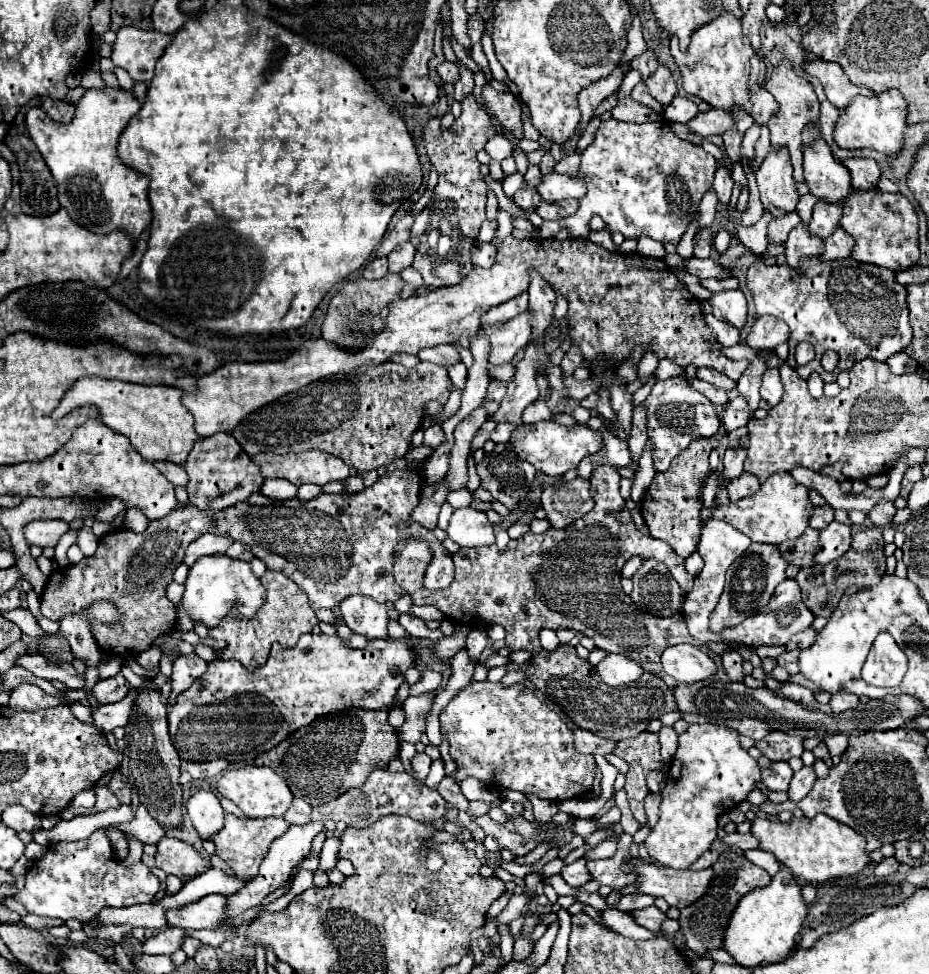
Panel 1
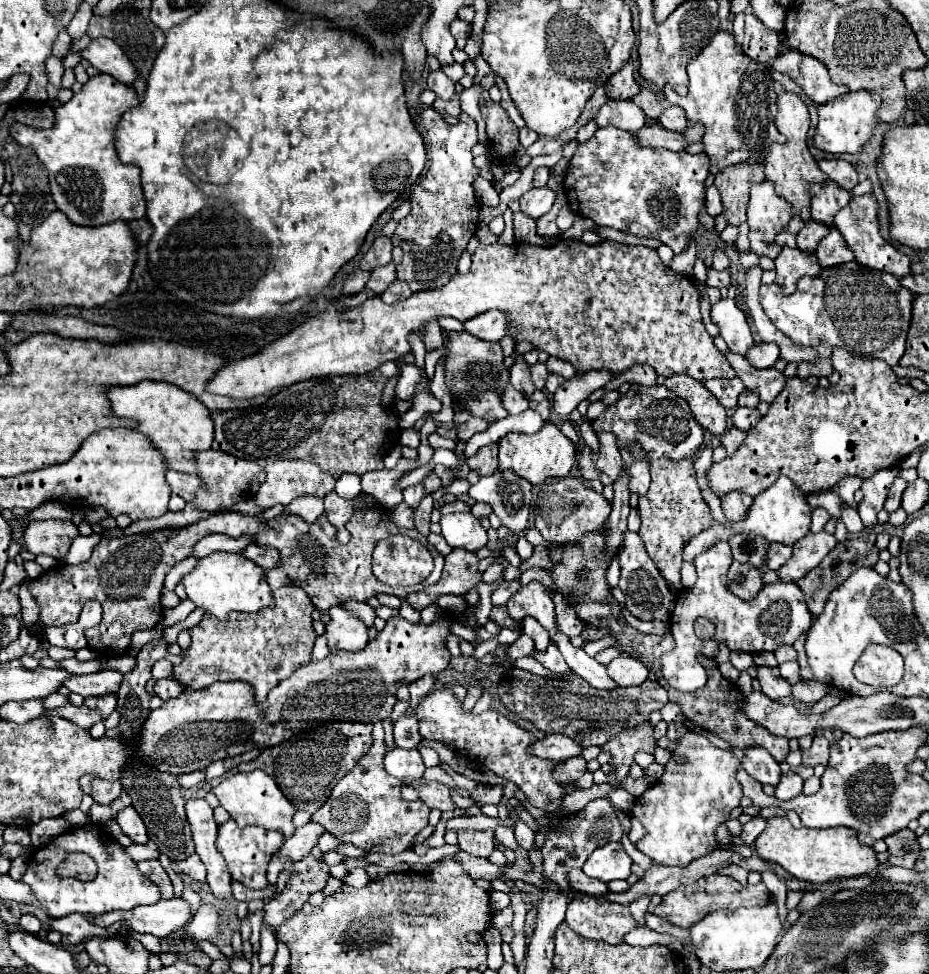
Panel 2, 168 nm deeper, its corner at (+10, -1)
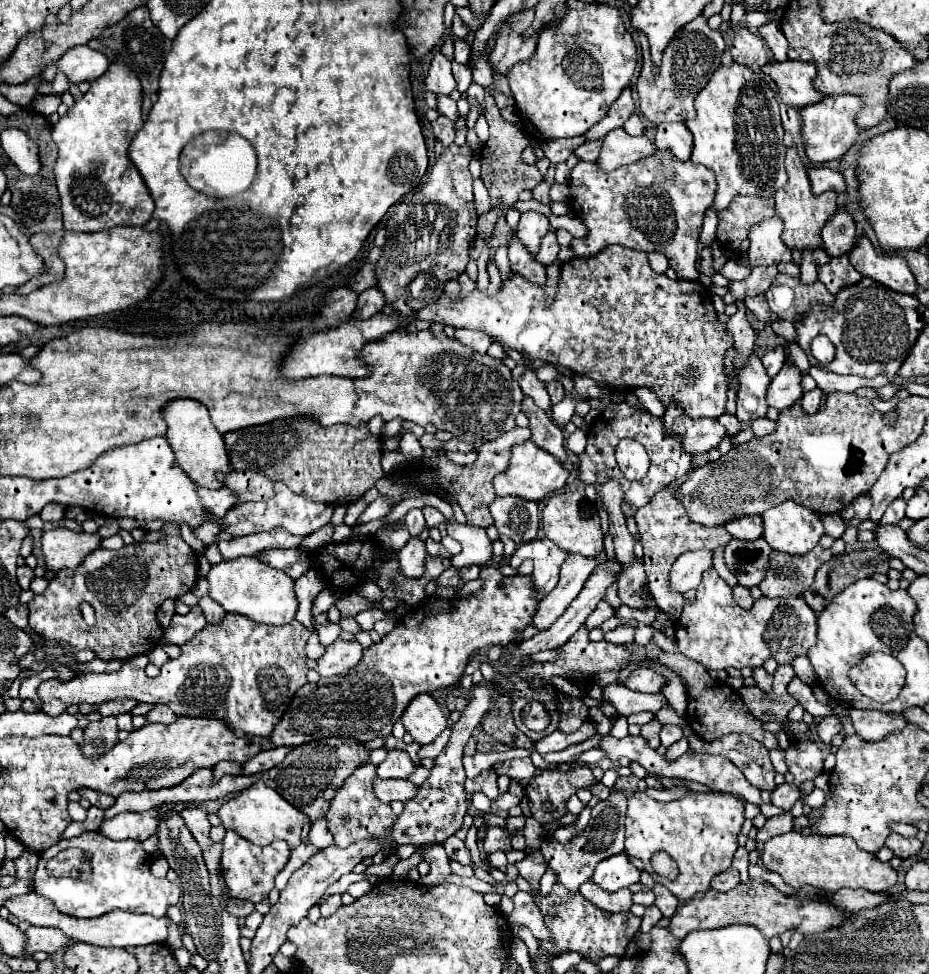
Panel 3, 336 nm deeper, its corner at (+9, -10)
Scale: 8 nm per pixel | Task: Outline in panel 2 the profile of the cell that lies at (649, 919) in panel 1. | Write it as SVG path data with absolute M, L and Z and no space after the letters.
M580 894L580 898L570 900L564 922L568 922L568 926L576 934L580 934L580 938L584 938L584 940L602 940L602 942L608 942L612 946L622 944L624 936L632 928L636 928L636 920L632 918L628 906L620 906L620 904L614 904L614 902L608 902L608 900L602 900L602 898L584 896L584 894Z

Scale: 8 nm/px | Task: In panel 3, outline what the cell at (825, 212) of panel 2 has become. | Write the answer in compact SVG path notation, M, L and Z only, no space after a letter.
M845 209L835 211L833 217L825 223L821 237L823 237L823 247L831 257L849 253L849 249L853 247L853 243L857 239L857 229L855 229L853 217Z

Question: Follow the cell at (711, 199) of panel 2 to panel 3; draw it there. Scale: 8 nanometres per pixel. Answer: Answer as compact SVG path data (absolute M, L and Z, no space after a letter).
M709 207L705 211L705 221L703 221L703 229L701 229L701 245L711 245L711 241L715 239L715 231L717 231L717 225L719 225L719 217L717 217L717 211L713 207Z

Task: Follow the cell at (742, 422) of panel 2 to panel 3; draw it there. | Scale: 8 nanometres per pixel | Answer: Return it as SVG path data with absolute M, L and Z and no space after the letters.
M755 419L755 421L751 421L751 431L753 431L755 437L765 437L765 435L773 433L773 427L775 427L775 423L769 421L769 419Z

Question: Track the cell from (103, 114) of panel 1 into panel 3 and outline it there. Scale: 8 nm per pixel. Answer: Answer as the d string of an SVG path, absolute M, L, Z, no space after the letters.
M111 63L111 69L95 79L91 89L53 127L53 141L59 149L53 171L67 231L93 233L117 225L143 227L151 219L153 199L127 155L135 133L143 127L141 103L137 77L119 63Z

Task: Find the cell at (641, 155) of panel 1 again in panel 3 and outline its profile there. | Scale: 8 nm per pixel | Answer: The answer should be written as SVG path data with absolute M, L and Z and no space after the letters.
M657 151L649 159L641 159L629 167L615 169L605 173L593 161L579 161L573 167L569 179L569 197L571 197L571 211L577 219L581 219L589 235L585 239L573 239L571 249L576 257L589 257L603 251L607 245L625 245L637 251L657 251L669 259L669 267L677 273L679 279L697 281L697 257L699 257L699 231L703 223L703 213L713 205L715 199L715 175L705 165L695 165L691 161L679 161L677 157L669 155L669 151Z

